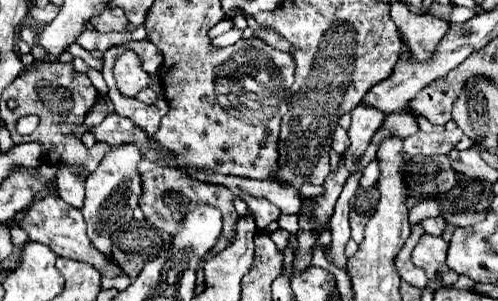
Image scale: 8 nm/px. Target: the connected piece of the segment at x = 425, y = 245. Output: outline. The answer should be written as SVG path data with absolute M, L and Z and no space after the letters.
M423 235L411 253L411 261L415 267L421 267L427 273L427 279L441 281L443 285L453 285L457 281L457 273L445 265L447 243L441 237Z

